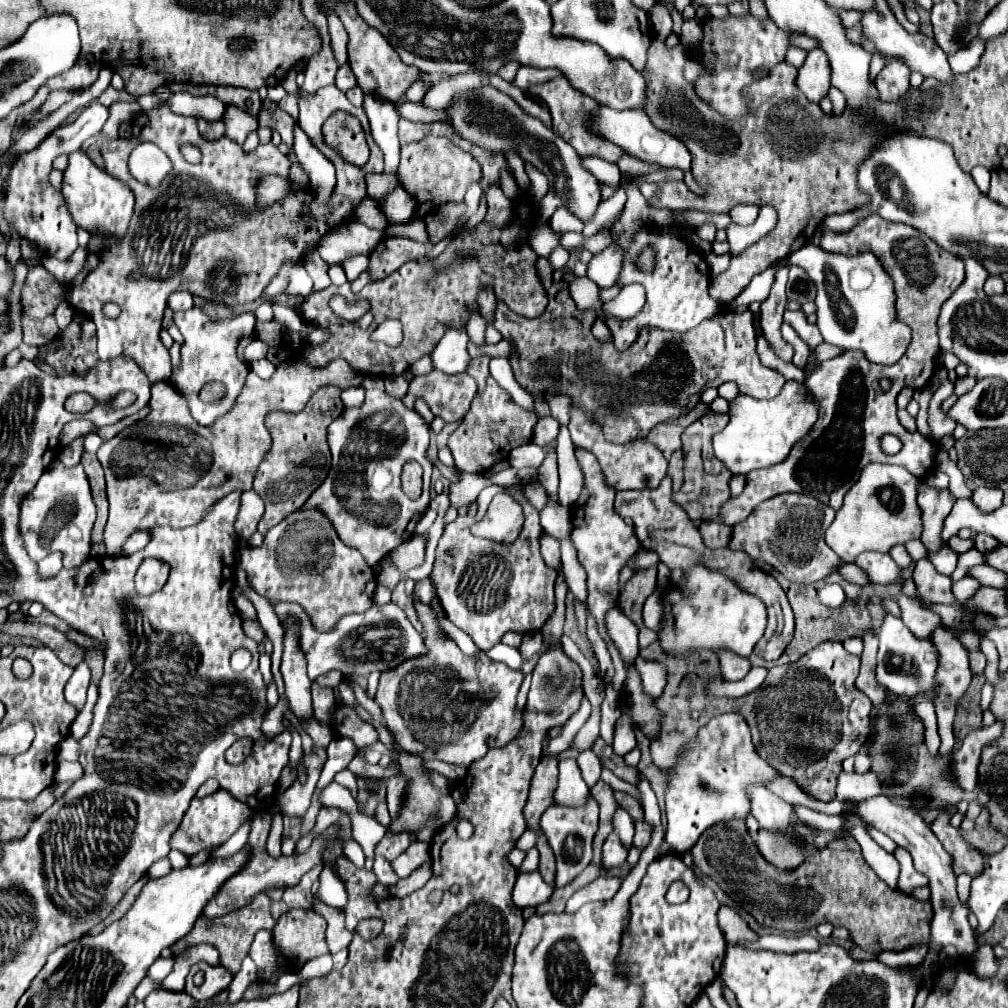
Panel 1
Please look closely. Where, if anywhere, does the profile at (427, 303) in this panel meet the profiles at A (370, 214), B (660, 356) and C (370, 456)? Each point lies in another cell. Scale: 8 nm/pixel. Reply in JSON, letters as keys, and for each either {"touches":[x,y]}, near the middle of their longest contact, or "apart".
{"A":"apart","B":{"touches":[540,285]},"C":{"touches":[377,376]}}

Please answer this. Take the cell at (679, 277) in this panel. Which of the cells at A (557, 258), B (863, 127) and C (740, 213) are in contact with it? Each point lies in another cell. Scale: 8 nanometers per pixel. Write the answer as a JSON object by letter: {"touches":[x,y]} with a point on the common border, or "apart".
{"A":"apart","B":{"touches":[716,301]},"C":"apart"}

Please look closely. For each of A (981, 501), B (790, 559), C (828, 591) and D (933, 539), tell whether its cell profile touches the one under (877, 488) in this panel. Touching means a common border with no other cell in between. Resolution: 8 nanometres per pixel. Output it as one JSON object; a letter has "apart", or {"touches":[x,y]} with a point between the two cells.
{"A":"apart","B":{"touches":[827,543]},"C":"apart","D":{"touches":[921,510]}}

